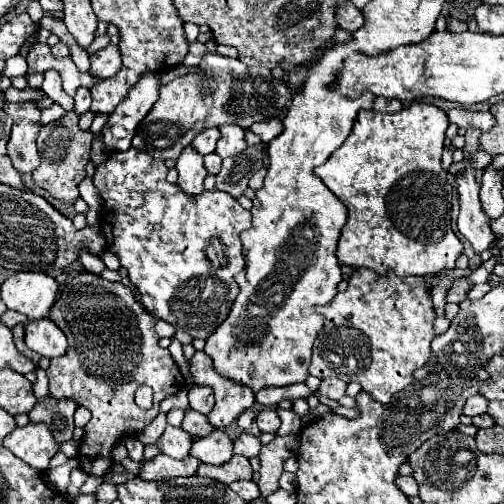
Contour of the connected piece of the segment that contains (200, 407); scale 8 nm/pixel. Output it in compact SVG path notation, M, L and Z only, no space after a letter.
M194 385L190 391L188 391L188 399L190 399L190 405L192 409L208 415L214 407L214 397L212 397L212 389L208 389L208 385Z

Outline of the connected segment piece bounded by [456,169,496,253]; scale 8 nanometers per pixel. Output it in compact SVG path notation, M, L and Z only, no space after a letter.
M466 169L462 177L456 179L460 193L460 217L458 231L470 241L476 253L486 251L494 243L494 233L490 229L490 217L480 205L480 177L482 169Z

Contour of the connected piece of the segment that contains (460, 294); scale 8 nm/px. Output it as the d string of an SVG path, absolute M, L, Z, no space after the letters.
M458 281L458 283L454 283L450 289L448 289L448 295L446 295L446 301L448 303L460 303L460 301L464 301L466 297L468 297L468 289L472 287L472 283L468 283L468 281Z

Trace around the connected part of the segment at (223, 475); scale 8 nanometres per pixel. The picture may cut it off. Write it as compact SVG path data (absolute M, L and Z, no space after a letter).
M234 455L228 463L224 465L200 465L196 475L200 477L212 477L224 485L230 485L234 481L242 481L242 479L252 479L252 467L250 461L246 457Z

